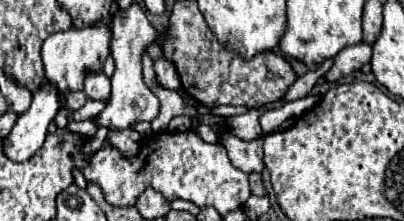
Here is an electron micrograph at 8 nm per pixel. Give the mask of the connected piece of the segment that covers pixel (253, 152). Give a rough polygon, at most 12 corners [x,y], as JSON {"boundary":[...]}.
{"boundary":[[221,135],[231,163],[245,173],[263,171],[263,141]]}

